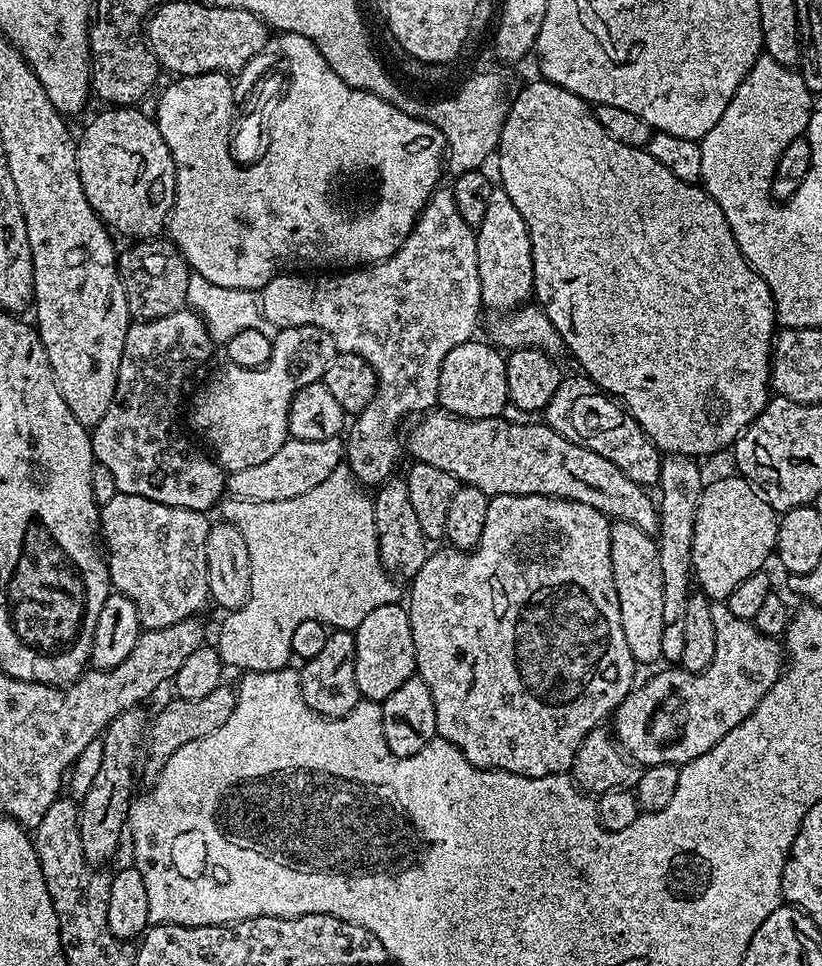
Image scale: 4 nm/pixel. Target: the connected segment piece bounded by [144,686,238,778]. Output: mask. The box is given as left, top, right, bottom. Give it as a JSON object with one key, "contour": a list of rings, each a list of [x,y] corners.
{"contour":[[[221,686],[206,694],[202,698],[190,698],[181,700],[172,698],[172,701],[157,714],[151,717],[150,727],[146,732],[146,756],[148,761],[144,764],[144,772],[149,778],[155,778],[162,774],[166,762],[182,746],[186,746],[195,740],[205,740],[207,736],[215,736],[221,731],[224,723],[231,721],[236,715],[236,697],[238,695],[235,687],[227,688]]]}

